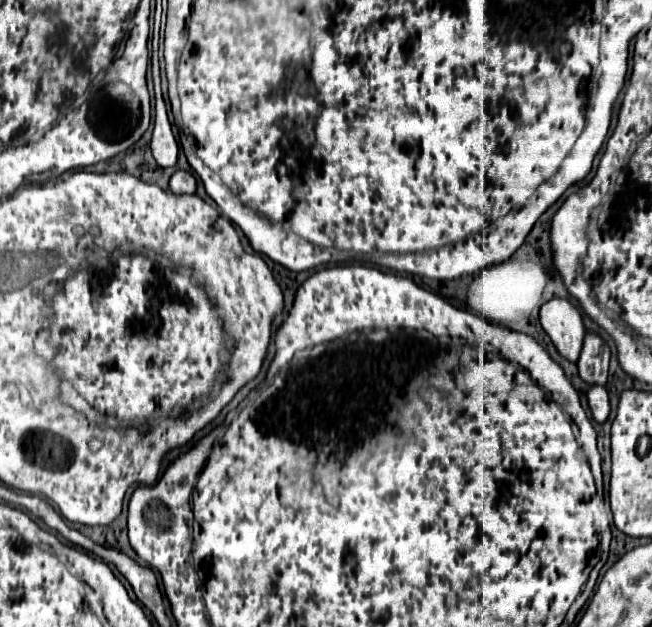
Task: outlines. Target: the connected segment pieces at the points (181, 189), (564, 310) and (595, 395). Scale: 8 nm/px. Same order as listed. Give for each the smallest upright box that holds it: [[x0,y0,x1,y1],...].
[[171,170,197,194],[539,298,585,362],[587,386,611,424]]

